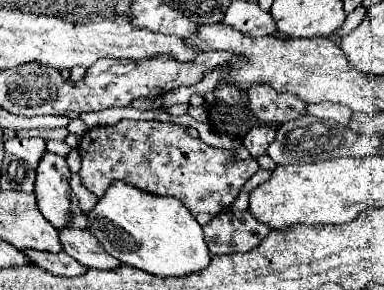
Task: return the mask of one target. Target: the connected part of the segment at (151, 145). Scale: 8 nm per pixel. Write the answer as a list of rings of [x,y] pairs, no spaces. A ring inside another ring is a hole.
[[[123,119],[117,125],[111,127],[95,127],[89,129],[81,143],[79,143],[79,153],[83,159],[81,165],[81,181],[83,185],[95,193],[97,197],[105,195],[107,187],[115,181],[127,181],[129,185],[153,193],[153,195],[165,195],[165,197],[175,197],[185,203],[185,207],[193,213],[211,213],[219,215],[225,209],[233,205],[237,199],[239,191],[243,185],[251,179],[253,173],[259,171],[259,163],[255,159],[236,160],[235,152],[226,149],[209,147],[201,139],[189,137],[187,129],[181,125],[169,125],[169,123],[157,123],[157,121],[129,121]]]

